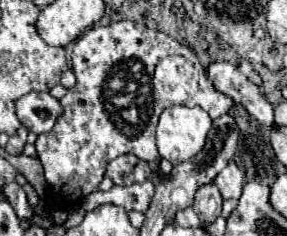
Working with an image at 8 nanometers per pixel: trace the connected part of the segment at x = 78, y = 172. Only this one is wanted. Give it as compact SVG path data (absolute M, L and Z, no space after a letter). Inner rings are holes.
M128 20L112 22L108 26L94 26L82 34L74 42L72 72L76 74L76 84L66 92L66 96L60 98L62 114L58 116L54 130L40 134L36 140L36 152L44 166L44 178L50 186L48 194L52 194L52 200L64 208L76 208L88 194L92 194L102 182L108 162L120 154L136 154L140 160L150 164L158 162L160 154L154 132L158 116L164 108L174 104L200 106L210 114L210 118L220 118L222 114L228 114L232 106L236 106L232 98L214 90L200 60L190 48L182 46L160 30L152 30L144 24Z

